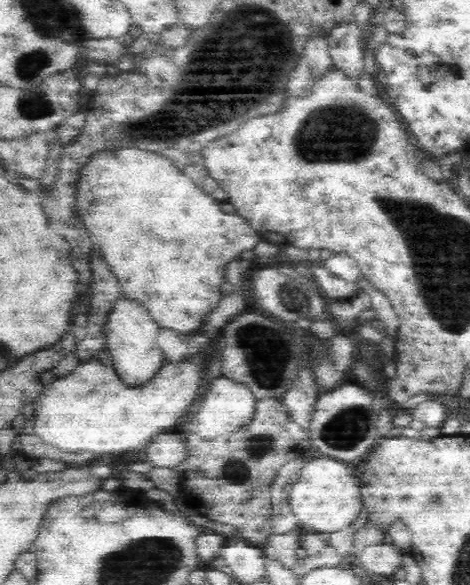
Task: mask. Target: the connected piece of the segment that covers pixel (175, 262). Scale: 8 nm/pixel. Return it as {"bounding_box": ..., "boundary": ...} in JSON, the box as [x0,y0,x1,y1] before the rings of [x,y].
{"bounding_box":[75,145,261,332],"boundary":[[[111,145],[111,147],[99,147],[95,151],[91,151],[91,155],[85,159],[85,163],[81,164],[78,169],[75,185],[75,203],[77,203],[77,209],[79,209],[79,215],[81,219],[85,221],[87,229],[99,239],[99,241],[93,241],[93,243],[101,243],[98,245],[102,254],[106,258],[106,262],[112,267],[118,280],[121,281],[122,291],[124,295],[130,295],[143,302],[143,305],[151,312],[151,315],[155,318],[155,321],[159,325],[167,325],[167,327],[174,327],[177,331],[189,332],[189,329],[193,327],[197,328],[199,325],[199,319],[213,311],[221,299],[221,271],[225,267],[225,263],[233,261],[233,259],[240,259],[241,255],[249,255],[254,247],[261,242],[261,233],[257,233],[251,223],[247,219],[243,219],[242,215],[231,215],[231,213],[225,213],[221,209],[221,203],[217,203],[215,199],[207,197],[199,187],[198,183],[195,183],[194,179],[184,175],[182,169],[175,167],[174,161],[171,161],[167,156],[161,155],[157,151],[151,151],[146,147],[137,147],[136,145]]]}

